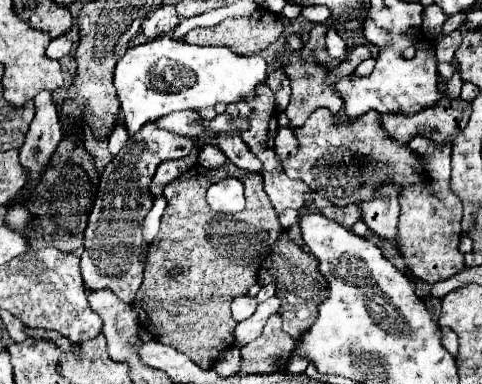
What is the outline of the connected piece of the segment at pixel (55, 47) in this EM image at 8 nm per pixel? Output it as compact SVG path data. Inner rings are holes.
M58 36L46 48L46 56L52 58L52 60L60 60L62 56L66 56L70 52L70 48L72 48L72 42L66 36Z

